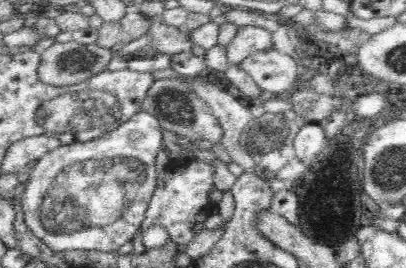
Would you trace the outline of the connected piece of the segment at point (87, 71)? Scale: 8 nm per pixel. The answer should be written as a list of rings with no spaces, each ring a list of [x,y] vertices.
[[[54,42],[40,54],[38,80],[55,87],[73,85],[106,71],[112,58],[109,49],[96,43]]]

